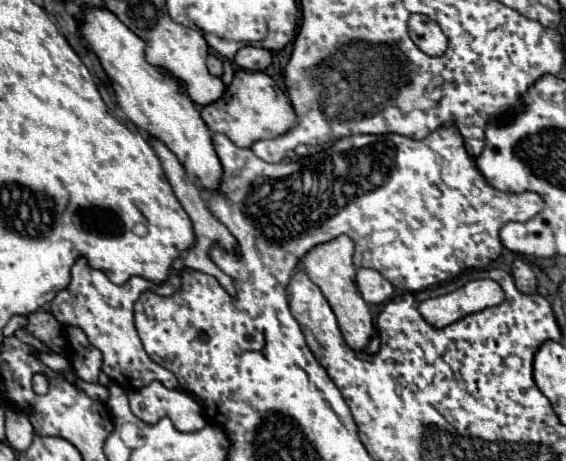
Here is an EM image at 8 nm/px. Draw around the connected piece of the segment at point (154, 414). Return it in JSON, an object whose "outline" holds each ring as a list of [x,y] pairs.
{"outline":[[[152,381],[150,385],[130,391],[130,409],[144,423],[156,423],[162,417],[168,417],[178,431],[194,433],[206,427],[206,419],[198,401],[178,389],[166,389],[162,383]]]}

